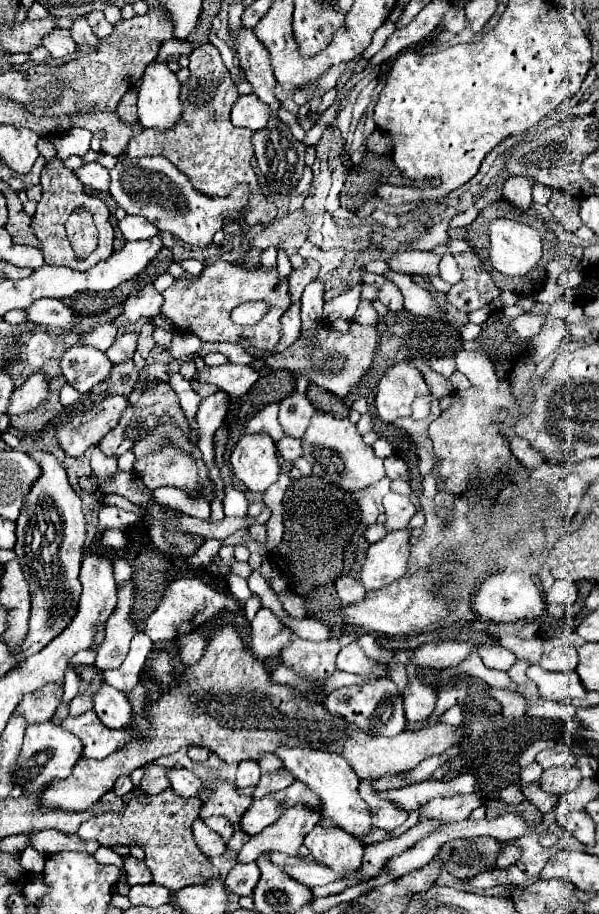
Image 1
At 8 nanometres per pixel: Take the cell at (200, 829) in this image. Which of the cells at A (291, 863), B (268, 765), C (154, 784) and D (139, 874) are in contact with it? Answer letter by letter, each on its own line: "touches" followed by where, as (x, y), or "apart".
A: apart
B: apart
C: apart
D: apart

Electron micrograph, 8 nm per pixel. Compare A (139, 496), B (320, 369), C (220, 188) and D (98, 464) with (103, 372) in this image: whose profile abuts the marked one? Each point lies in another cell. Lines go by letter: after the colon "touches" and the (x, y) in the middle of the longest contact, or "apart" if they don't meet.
A: apart
B: apart
C: apart
D: apart

